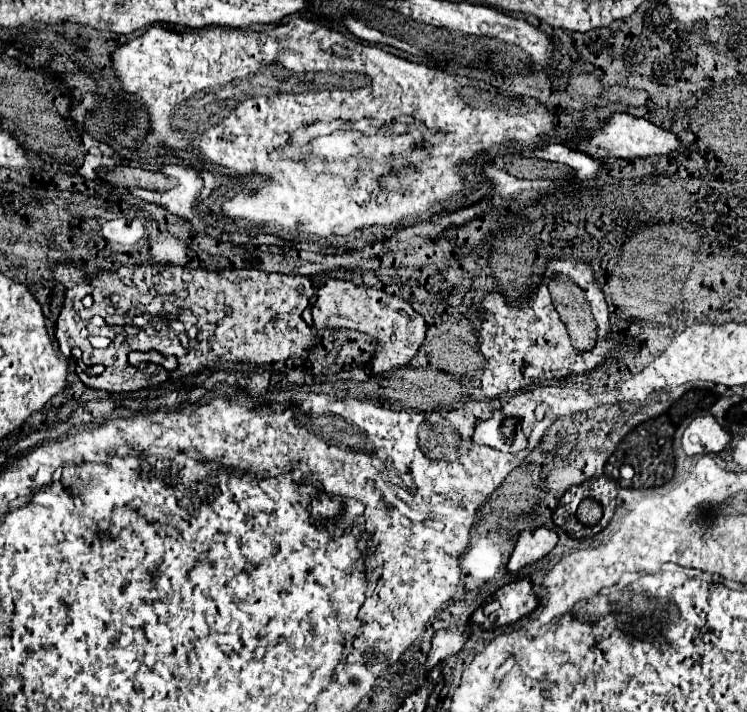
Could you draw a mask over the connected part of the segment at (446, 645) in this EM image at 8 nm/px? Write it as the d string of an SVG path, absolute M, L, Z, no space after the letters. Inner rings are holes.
M438 631L432 639L432 649L428 653L426 659L426 671L432 671L434 667L438 667L442 661L446 661L448 657L456 655L464 643L468 639L468 633L460 633L460 631Z

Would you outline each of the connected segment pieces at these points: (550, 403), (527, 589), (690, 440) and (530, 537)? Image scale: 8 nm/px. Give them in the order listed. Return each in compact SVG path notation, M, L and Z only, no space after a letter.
M546 385L546 387L536 387L532 391L518 393L514 397L506 397L506 411L510 413L510 417L514 417L518 421L518 427L528 437L530 447L536 449L540 445L546 429L550 429L552 423L558 417L574 415L574 413L580 413L580 411L586 411L586 409L596 409L596 407L600 407L604 403L606 403L606 395L602 395L602 393L576 391L572 387L550 387L550 385Z
M518 579L500 587L492 595L492 599L498 603L498 609L490 615L472 615L472 625L490 631L504 625L512 625L522 617L528 617L536 609L536 597L530 579Z
M696 417L686 427L682 435L682 447L686 455L704 455L704 453L720 453L730 443L730 433L722 429L714 417Z
M534 529L534 531L522 531L516 543L516 549L508 561L508 571L518 573L522 567L540 561L544 555L548 555L558 543L558 535L552 529Z

